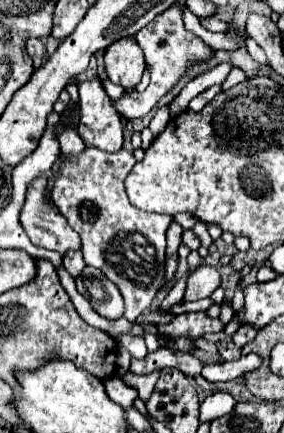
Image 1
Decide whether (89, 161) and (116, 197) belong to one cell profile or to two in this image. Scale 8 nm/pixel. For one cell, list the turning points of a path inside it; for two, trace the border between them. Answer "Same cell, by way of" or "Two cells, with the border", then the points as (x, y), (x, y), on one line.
Same cell, by way of (98, 180)

